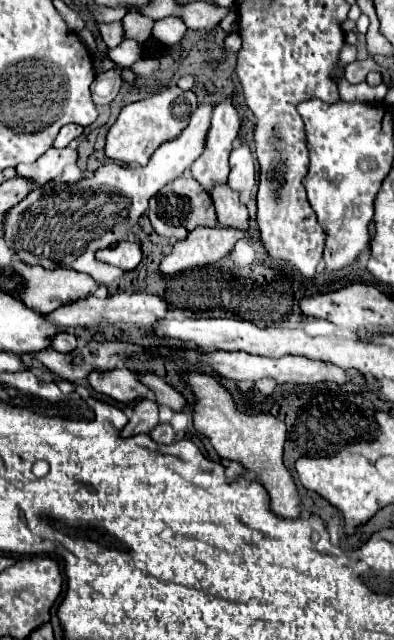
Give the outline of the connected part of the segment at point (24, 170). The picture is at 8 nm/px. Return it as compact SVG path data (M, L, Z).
M70 145L62 147L62 149L50 147L38 161L34 161L30 165L22 163L16 167L16 171L18 171L18 175L32 179L36 185L44 185L46 181L60 177L64 167L74 165L76 161L78 161L78 151L74 147L70 147Z

